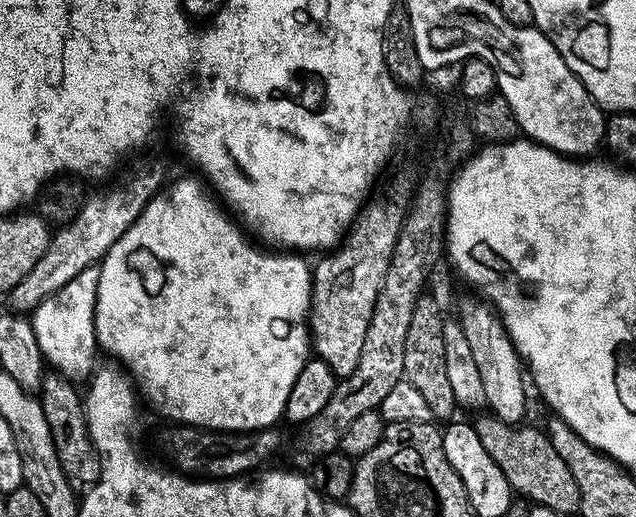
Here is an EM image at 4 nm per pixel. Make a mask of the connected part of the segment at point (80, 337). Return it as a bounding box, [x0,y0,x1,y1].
[30,267,99,382]

